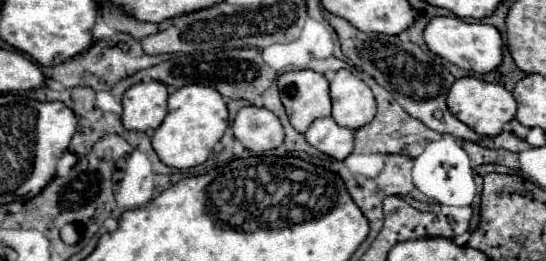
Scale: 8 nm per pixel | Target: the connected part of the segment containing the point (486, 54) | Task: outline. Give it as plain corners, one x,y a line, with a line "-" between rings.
435,16
425,26
423,38
425,38
427,48
433,54
441,56
443,60
447,60
447,62
451,62
451,64
455,64
463,70
477,72
477,74
487,74
501,64
501,54
503,54
501,34
489,24
465,22
457,16

